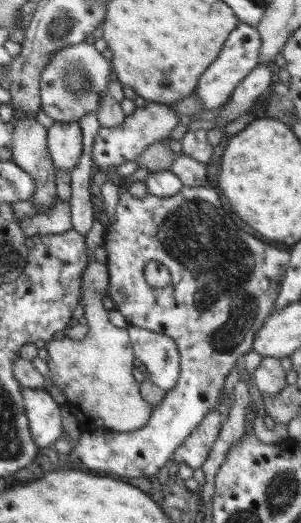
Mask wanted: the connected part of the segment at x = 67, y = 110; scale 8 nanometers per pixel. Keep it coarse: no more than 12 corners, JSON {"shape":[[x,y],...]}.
{"shape":[[93,44],[57,50],[42,69],[42,109],[78,122],[115,79]]}

